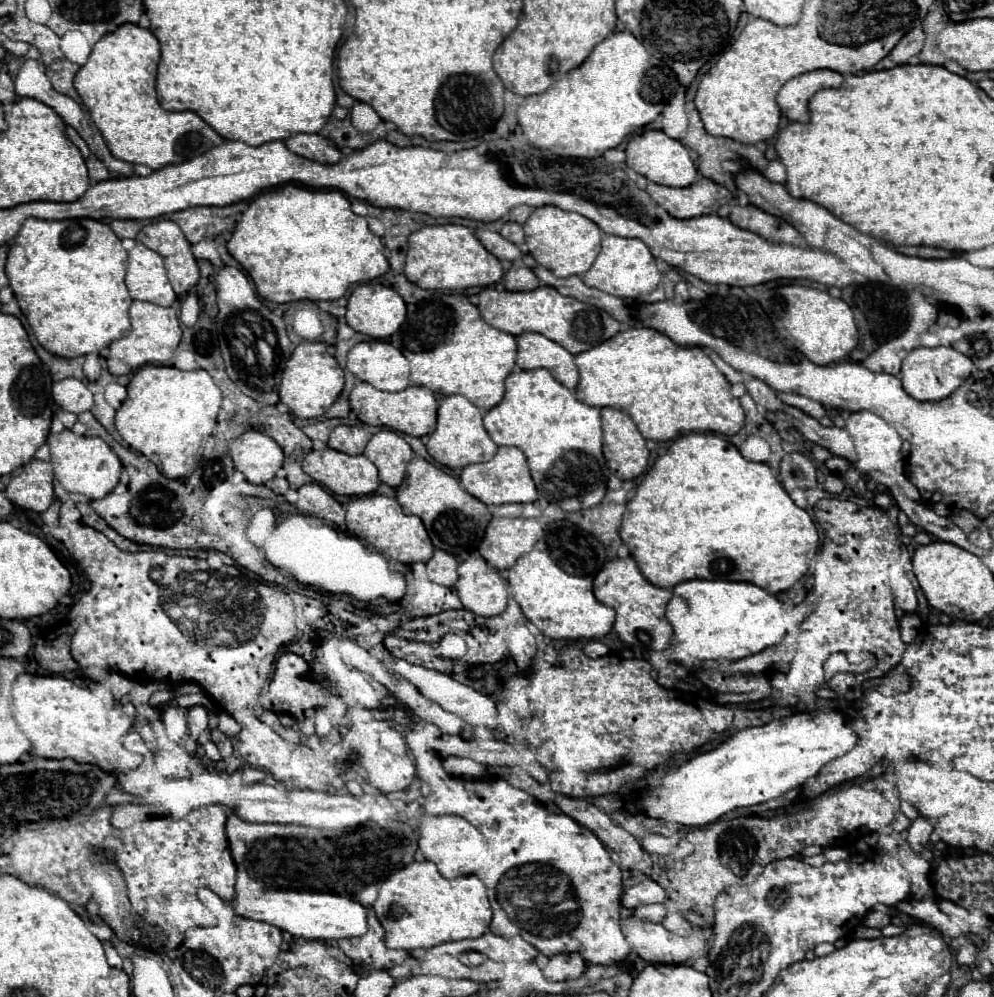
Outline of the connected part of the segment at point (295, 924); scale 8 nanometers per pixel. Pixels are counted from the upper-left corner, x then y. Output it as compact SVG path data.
M238 870L238 880L234 888L234 898L228 902L238 916L246 916L250 920L262 920L266 924L274 924L296 938L312 938L312 940L340 940L350 936L362 936L366 928L366 908L352 902L346 896L326 894L326 892L296 892L296 890L270 890L262 894L254 894L248 888L248 876Z

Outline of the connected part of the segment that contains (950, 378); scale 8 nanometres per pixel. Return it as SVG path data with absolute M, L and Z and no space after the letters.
M920 346L904 358L900 380L904 390L916 400L944 400L950 398L956 388L960 388L960 384L968 378L972 368L974 368L972 360L952 350L950 346L936 346L936 348Z

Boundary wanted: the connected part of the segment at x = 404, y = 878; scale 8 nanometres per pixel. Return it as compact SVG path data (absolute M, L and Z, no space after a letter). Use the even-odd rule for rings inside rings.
M412 862L386 878L380 884L374 912L386 932L386 946L406 952L432 948L446 940L478 938L488 930L492 920L488 892L478 874L446 880L432 862Z

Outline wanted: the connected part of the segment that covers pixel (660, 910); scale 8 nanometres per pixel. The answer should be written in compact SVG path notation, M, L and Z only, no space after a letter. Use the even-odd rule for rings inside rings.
M650 904L650 906L640 906L630 912L630 920L648 920L648 922L660 922L664 916L666 908L662 904Z

